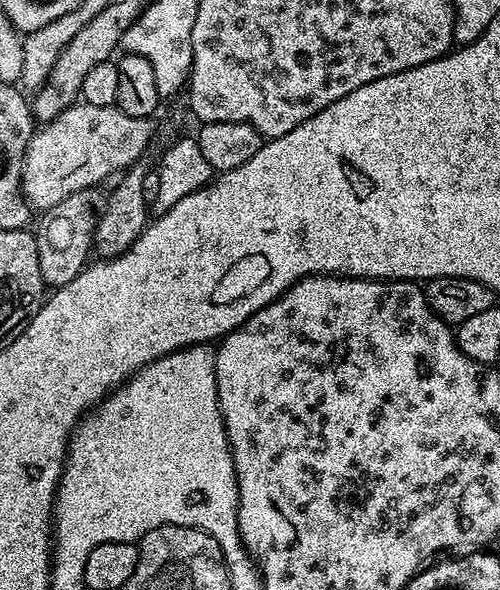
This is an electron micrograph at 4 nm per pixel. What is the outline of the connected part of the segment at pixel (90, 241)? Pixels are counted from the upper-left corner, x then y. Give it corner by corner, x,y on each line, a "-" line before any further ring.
99,188
78,190
65,196
61,204
53,204
53,208
42,211
40,218
43,219
39,227
34,227
33,233
44,287
58,288
69,284
69,280
76,278
88,265
95,243
95,225
103,214
105,194
101,191

